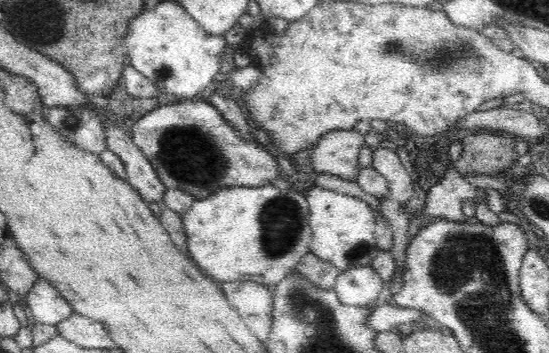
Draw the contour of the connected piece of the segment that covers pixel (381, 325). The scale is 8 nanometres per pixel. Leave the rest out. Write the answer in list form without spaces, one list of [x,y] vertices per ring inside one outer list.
[[[392,303],[378,306],[366,323],[369,328],[376,330],[378,333],[383,331],[394,331],[401,324],[414,324],[426,318],[426,313],[416,309],[396,306]]]

